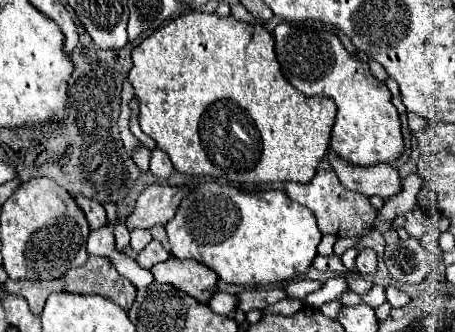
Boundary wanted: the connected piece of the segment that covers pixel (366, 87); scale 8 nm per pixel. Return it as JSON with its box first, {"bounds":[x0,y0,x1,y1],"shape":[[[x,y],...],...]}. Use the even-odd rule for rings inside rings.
{"bounds":[275,22,403,166],"shape":[[[281,22],[275,30],[275,54],[281,64],[283,76],[305,96],[329,96],[337,104],[337,118],[331,130],[329,150],[335,152],[339,158],[353,166],[373,166],[381,162],[393,162],[403,154],[403,134],[401,134],[401,120],[397,108],[391,104],[391,92],[387,90],[385,82],[377,80],[367,62],[361,62],[355,54],[347,52],[339,38],[313,24],[289,24]]]}

